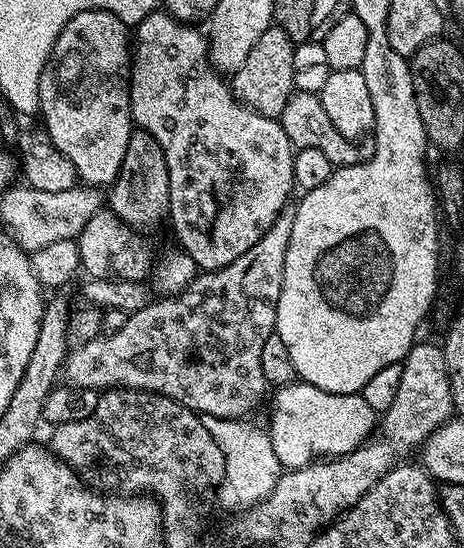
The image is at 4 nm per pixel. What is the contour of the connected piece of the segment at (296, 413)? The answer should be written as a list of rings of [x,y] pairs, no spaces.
[[[300,380],[278,387],[274,394],[267,433],[284,469],[350,454],[376,431],[377,422],[364,395],[327,393]]]

